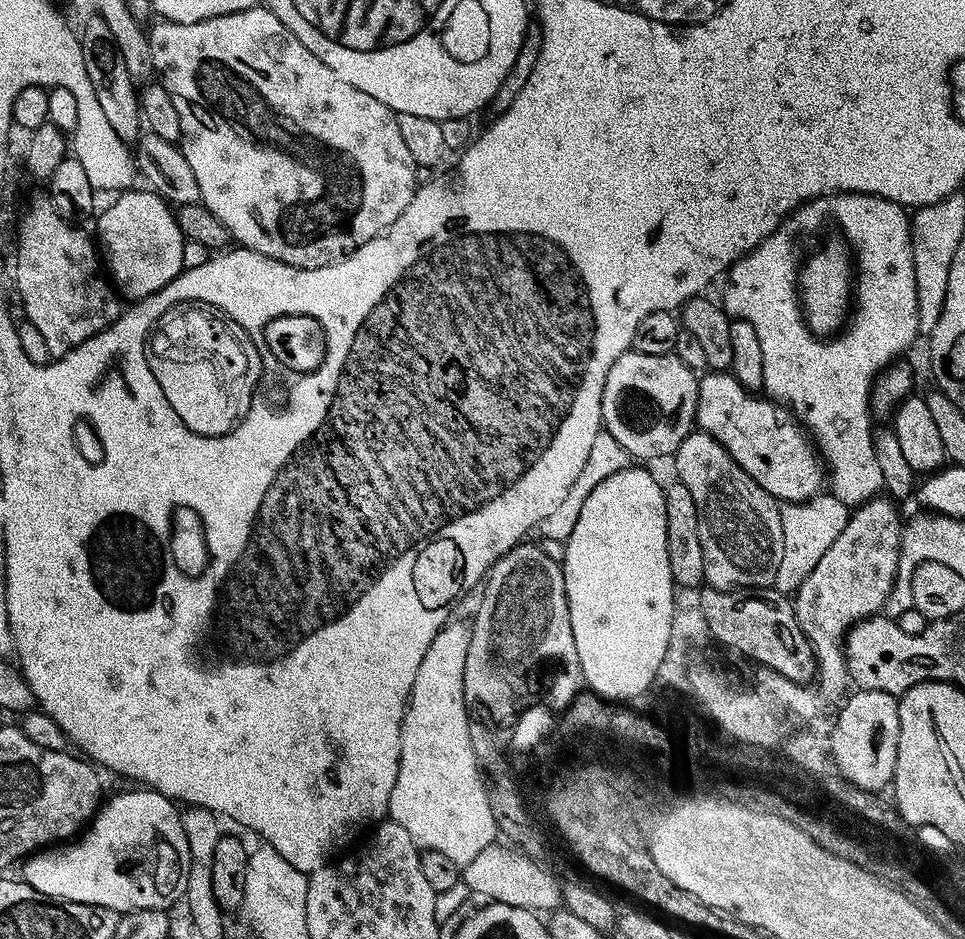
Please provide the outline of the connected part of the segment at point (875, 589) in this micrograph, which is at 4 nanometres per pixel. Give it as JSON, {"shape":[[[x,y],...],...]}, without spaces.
{"shape":[[[884,494],[878,495],[874,499],[866,501],[865,504],[859,505],[859,507],[857,507],[855,511],[851,513],[851,516],[846,522],[845,529],[842,530],[841,534],[838,535],[838,538],[822,554],[822,558],[820,560],[817,560],[816,565],[814,566],[814,570],[810,570],[808,577],[800,583],[800,587],[797,588],[794,593],[796,621],[798,622],[798,626],[804,632],[805,638],[807,638],[808,641],[810,641],[812,644],[812,651],[818,661],[819,671],[822,673],[822,676],[824,672],[824,680],[828,684],[838,683],[840,676],[842,680],[842,649],[844,647],[844,637],[848,635],[849,628],[851,628],[857,620],[866,620],[870,616],[877,615],[877,613],[879,613],[881,609],[887,605],[888,595],[890,595],[894,585],[897,583],[896,567],[901,567],[902,564],[902,557],[900,555],[900,533],[902,531],[902,519],[900,520],[900,512],[895,507],[899,508],[895,503],[893,503],[891,499],[889,499],[887,495]]]}

